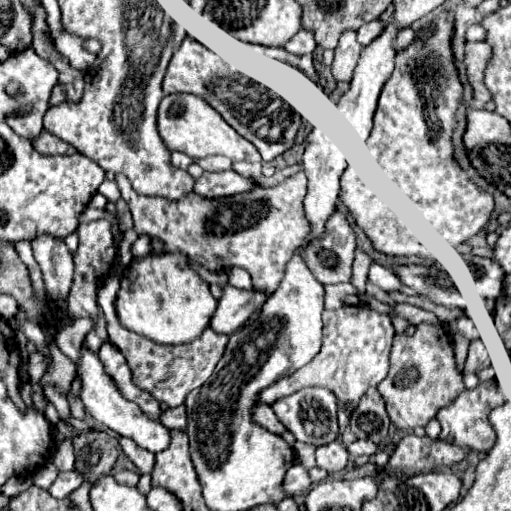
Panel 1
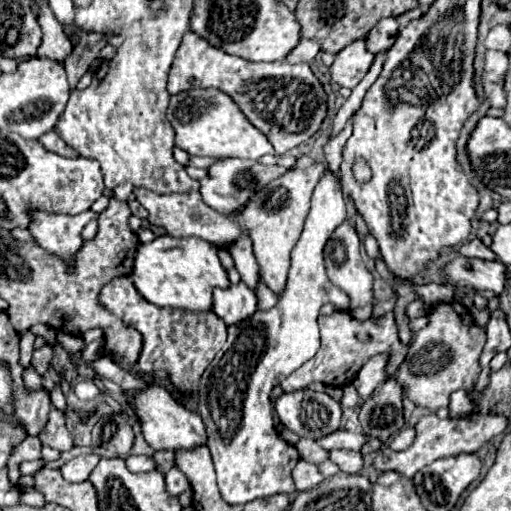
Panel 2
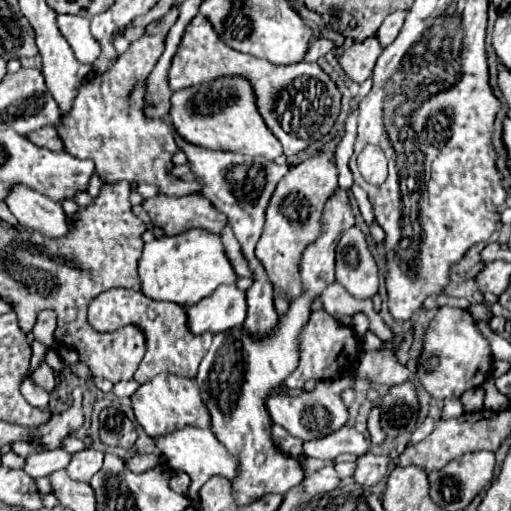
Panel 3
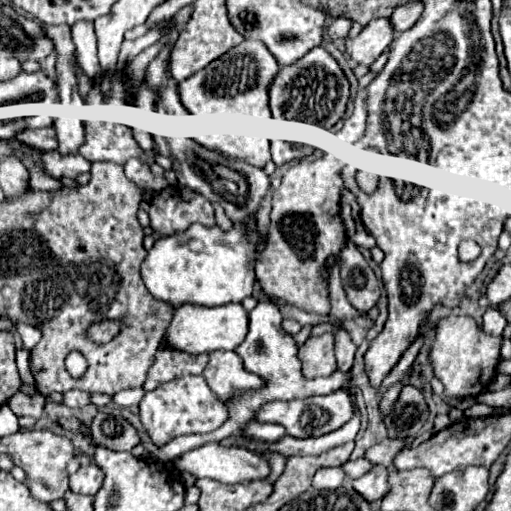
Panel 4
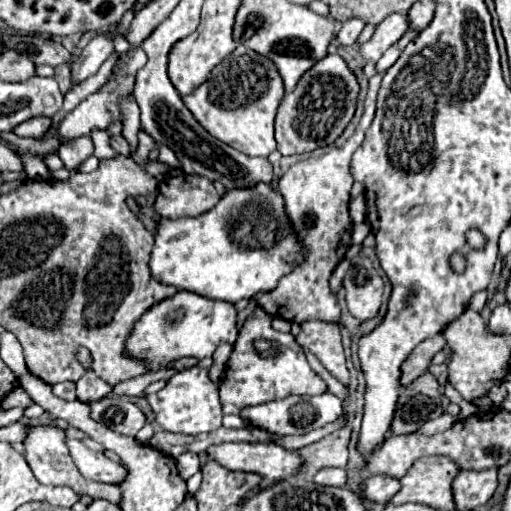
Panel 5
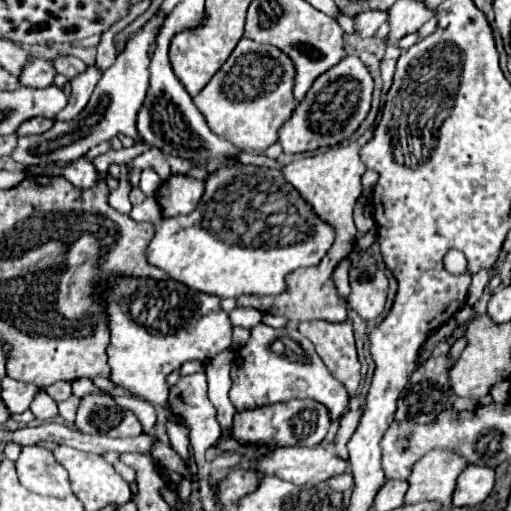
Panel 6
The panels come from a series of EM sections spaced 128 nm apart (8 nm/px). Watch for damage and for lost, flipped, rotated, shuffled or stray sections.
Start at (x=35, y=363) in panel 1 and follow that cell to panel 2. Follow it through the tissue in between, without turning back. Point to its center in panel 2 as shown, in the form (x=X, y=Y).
(x=42, y=357)

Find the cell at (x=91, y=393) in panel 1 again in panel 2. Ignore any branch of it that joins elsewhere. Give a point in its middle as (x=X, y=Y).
(x=165, y=425)

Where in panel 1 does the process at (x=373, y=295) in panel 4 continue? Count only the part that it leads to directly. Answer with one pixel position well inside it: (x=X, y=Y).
(x=329, y=256)

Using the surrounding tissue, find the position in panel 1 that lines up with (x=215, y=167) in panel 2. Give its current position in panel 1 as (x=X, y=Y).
(x=204, y=168)

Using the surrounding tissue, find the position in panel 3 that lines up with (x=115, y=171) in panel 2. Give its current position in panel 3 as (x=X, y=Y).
(x=111, y=174)

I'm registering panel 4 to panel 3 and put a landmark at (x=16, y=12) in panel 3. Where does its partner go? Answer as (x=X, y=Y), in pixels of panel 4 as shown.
(x=17, y=7)

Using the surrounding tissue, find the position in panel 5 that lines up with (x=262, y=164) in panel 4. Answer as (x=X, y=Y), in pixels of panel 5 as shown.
(x=266, y=158)

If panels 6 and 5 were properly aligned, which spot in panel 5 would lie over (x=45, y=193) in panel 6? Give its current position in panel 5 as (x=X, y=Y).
(x=47, y=193)

